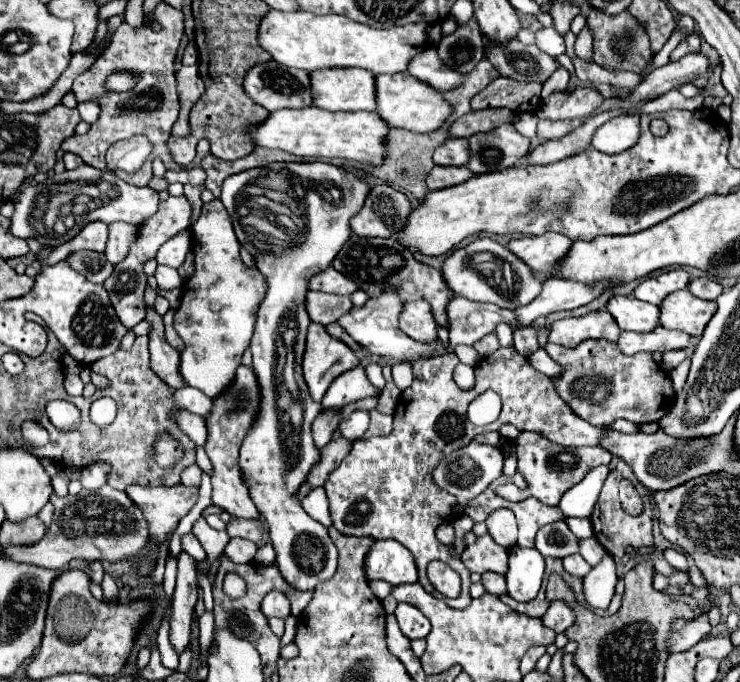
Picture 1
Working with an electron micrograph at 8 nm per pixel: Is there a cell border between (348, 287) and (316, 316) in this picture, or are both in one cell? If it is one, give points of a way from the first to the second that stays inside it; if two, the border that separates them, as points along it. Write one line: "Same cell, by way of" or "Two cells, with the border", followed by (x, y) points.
Two cells, with the border (308, 290), (320, 291), (326, 294), (350, 296)

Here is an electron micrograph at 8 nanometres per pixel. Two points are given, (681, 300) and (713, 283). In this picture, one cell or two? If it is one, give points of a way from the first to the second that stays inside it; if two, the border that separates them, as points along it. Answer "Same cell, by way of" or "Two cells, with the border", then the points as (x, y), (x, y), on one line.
Two cells, with the border (687, 288), (695, 297), (698, 297), (699, 299), (709, 301), (716, 300)

